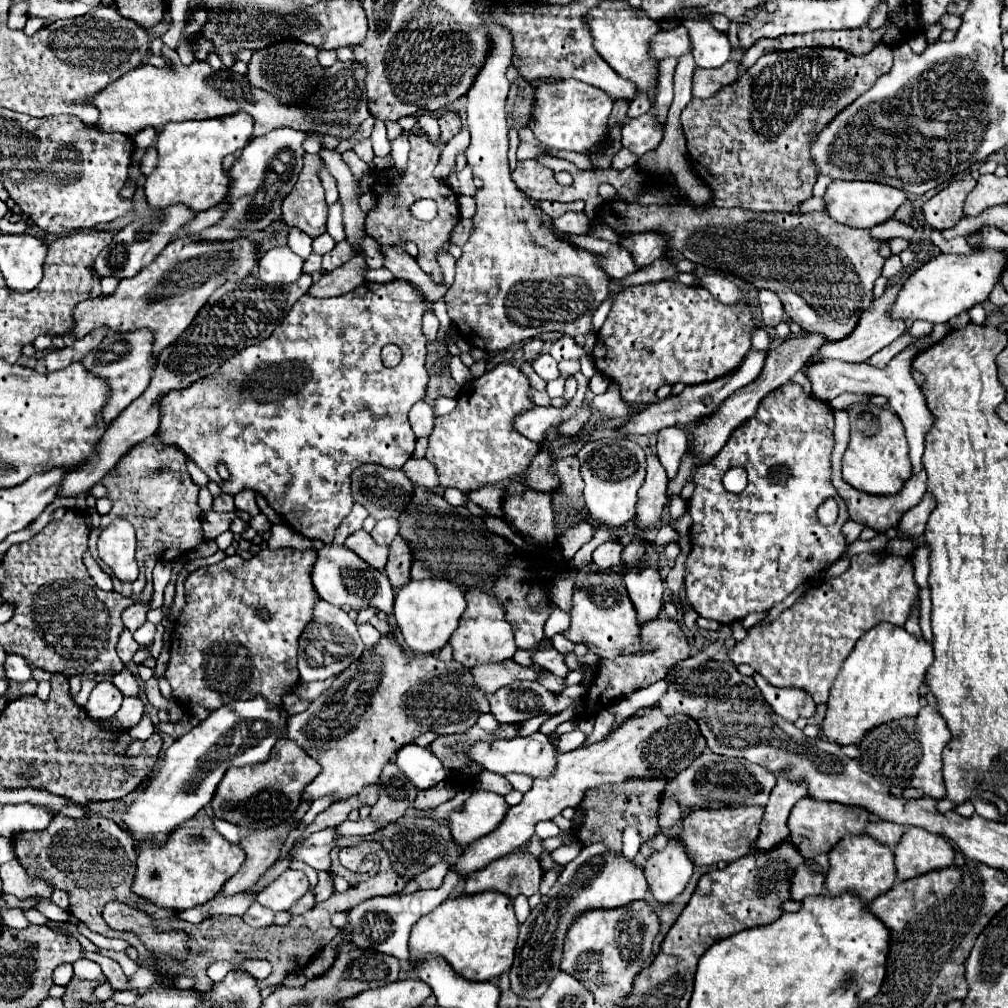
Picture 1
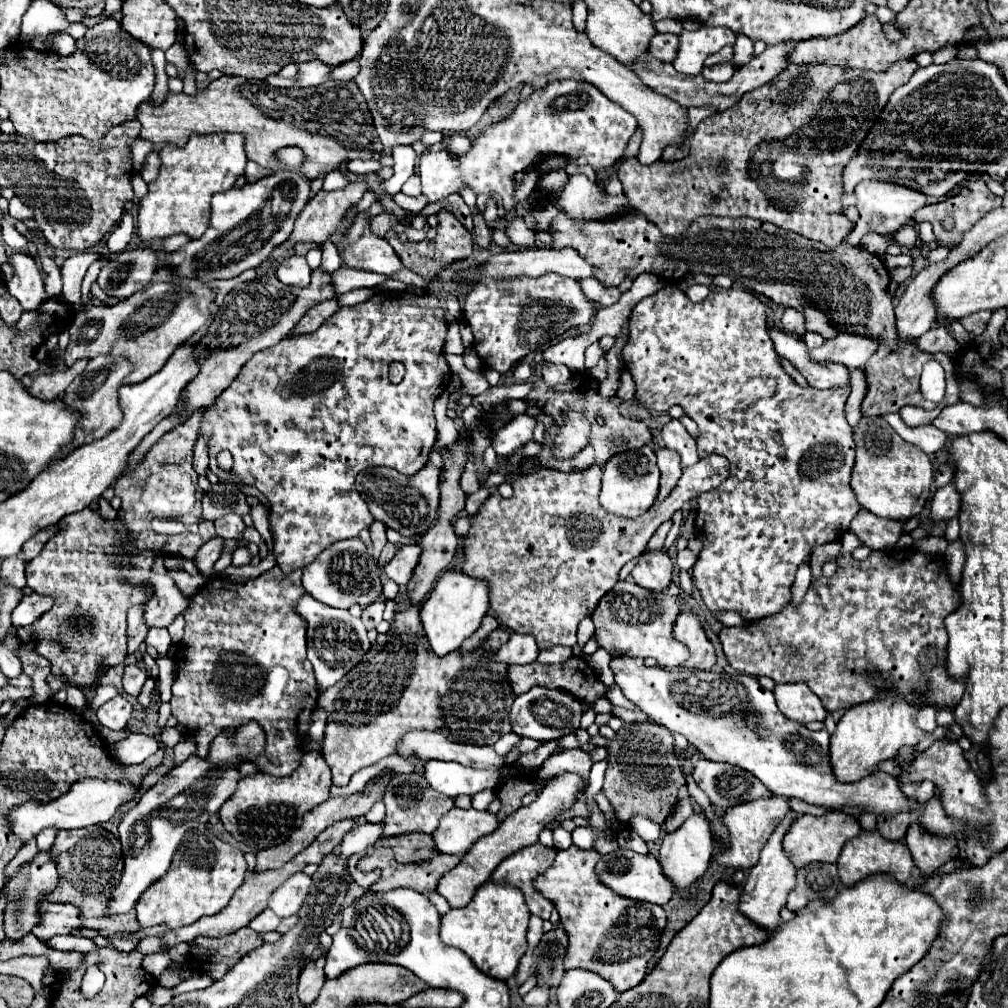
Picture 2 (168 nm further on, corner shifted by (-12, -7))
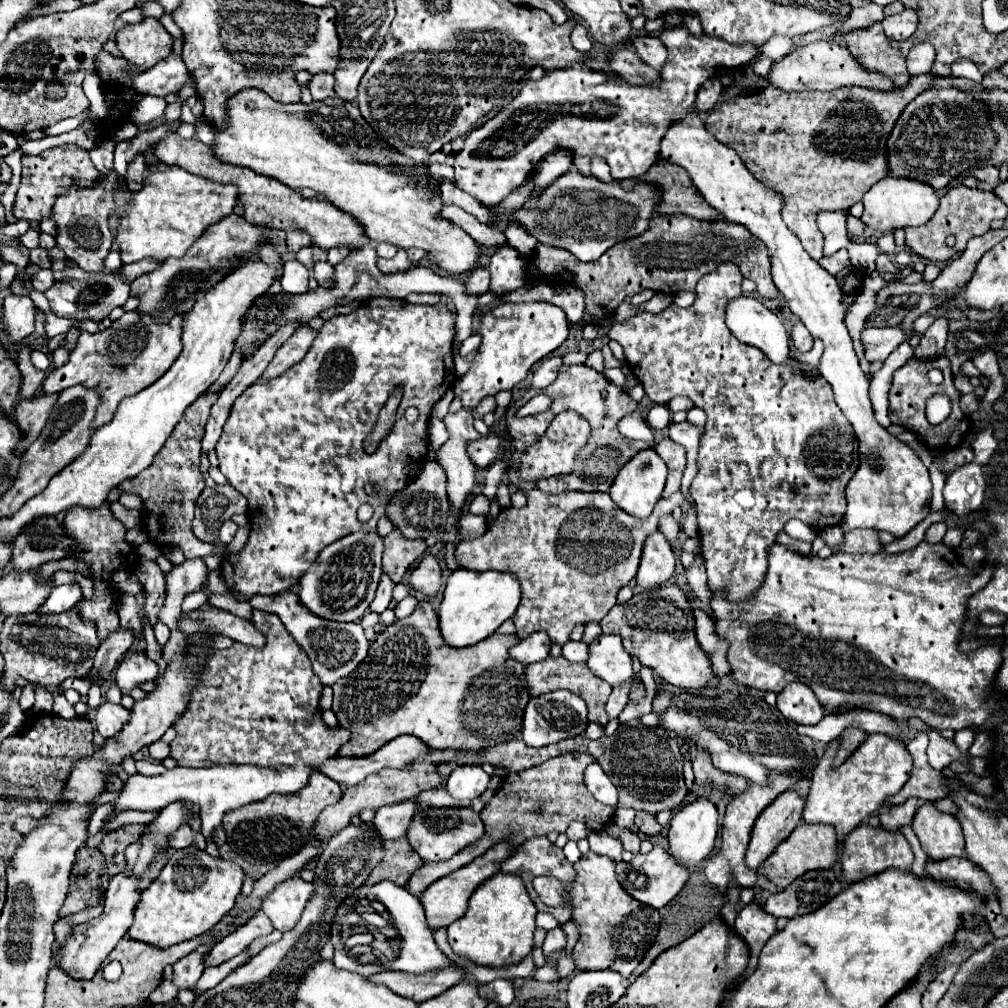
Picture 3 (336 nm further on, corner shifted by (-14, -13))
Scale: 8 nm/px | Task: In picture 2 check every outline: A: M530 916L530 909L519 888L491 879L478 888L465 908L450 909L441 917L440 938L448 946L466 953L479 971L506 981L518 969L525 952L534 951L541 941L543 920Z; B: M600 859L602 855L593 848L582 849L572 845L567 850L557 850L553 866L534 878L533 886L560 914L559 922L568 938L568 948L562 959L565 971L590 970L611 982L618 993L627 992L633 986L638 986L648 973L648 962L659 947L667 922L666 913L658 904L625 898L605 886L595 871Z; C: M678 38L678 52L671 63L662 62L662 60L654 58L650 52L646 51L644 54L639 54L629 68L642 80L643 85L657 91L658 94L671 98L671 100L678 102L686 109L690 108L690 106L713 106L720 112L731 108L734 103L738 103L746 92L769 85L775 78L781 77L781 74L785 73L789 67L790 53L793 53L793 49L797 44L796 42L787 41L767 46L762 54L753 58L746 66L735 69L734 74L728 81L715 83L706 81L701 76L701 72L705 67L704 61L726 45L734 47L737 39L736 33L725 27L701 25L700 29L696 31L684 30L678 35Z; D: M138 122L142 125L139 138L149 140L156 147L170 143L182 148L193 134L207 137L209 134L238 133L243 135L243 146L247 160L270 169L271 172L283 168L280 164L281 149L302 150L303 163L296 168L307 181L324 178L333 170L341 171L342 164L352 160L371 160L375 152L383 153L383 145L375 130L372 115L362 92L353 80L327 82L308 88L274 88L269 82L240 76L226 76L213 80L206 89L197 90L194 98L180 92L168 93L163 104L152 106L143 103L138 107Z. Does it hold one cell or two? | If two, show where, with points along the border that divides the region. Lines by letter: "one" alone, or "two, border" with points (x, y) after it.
A: two, border (529, 917), (526, 931), (526, 947), (528, 949)
B: one
C: two, border (671, 63), (679, 72), (690, 76), (700, 75)
D: one

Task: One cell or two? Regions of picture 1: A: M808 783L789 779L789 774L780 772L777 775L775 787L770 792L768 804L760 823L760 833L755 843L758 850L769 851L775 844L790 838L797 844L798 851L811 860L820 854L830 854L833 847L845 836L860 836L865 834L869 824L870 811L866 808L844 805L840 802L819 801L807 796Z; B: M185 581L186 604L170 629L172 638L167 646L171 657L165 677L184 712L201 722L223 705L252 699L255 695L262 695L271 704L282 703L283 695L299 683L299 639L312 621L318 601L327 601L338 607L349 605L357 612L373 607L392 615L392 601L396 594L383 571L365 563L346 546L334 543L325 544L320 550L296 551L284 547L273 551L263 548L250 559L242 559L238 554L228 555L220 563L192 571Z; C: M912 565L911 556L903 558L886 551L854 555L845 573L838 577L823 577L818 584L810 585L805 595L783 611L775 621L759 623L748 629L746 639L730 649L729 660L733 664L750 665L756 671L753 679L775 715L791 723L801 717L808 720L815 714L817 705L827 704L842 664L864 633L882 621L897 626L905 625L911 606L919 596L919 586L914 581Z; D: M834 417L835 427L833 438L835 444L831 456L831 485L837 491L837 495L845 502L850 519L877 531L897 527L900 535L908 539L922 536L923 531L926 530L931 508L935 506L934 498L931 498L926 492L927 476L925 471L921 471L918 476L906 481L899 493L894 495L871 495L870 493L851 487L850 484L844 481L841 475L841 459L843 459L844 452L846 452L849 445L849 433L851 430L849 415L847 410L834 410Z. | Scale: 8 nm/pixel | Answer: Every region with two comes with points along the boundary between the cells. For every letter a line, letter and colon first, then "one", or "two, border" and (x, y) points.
A: two, border (806, 796), (802, 796), (789, 811), (787, 818), (789, 837)
B: two, border (318, 550), (310, 577), (315, 591), (321, 599)
C: two, border (756, 674), (758, 673), (767, 682), (776, 687), (795, 686), (802, 688), (817, 704)
D: two, border (926, 494), (900, 516), (897, 526)

